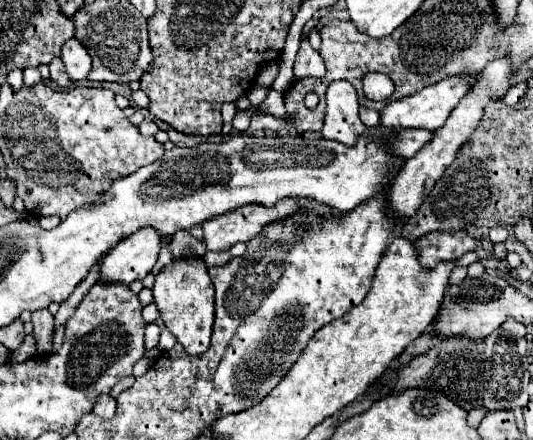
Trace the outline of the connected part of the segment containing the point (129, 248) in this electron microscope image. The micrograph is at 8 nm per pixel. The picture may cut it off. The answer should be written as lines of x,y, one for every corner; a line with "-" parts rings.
139,230
139,234
119,242
119,246
101,260
99,282
131,284
133,280
143,280
157,262
159,250
161,238
155,230

